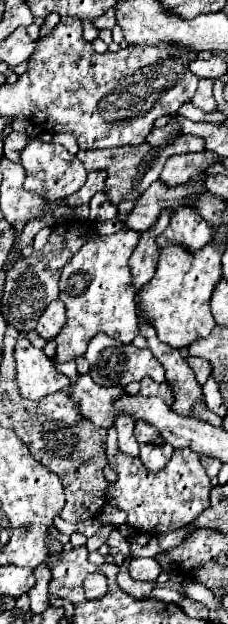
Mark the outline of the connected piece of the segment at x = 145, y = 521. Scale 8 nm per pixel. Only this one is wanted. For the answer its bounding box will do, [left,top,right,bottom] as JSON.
[106,449,210,533]

